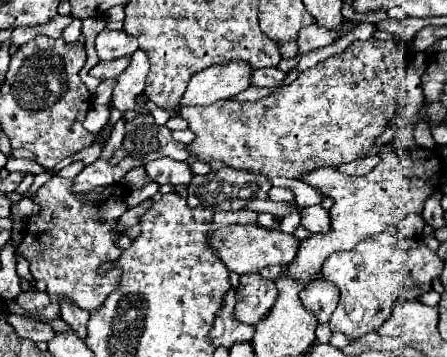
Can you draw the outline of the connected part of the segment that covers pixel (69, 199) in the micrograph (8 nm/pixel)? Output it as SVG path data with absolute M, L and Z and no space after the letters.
M52 176L50 182L46 182L36 194L34 194L34 202L42 206L42 214L40 216L32 216L26 222L26 234L24 240L20 244L20 254L30 262L30 272L36 280L44 280L46 282L46 292L52 298L50 306L44 308L42 312L34 312L32 318L36 320L52 320L56 316L60 316L60 306L58 302L68 298L72 300L78 308L82 310L92 310L92 308L100 308L100 304L108 298L108 294L116 288L118 278L120 278L120 268L114 268L110 272L106 272L104 276L100 276L96 272L96 266L104 264L104 262L114 262L120 256L120 248L114 246L114 240L122 234L122 232L112 232L112 228L118 224L118 216L122 216L122 212L126 210L126 204L122 202L126 188L122 184L112 184L112 186L104 186L104 188L96 188L96 192L86 192L84 196L76 196L72 190L72 180L68 178L60 178L60 176Z

